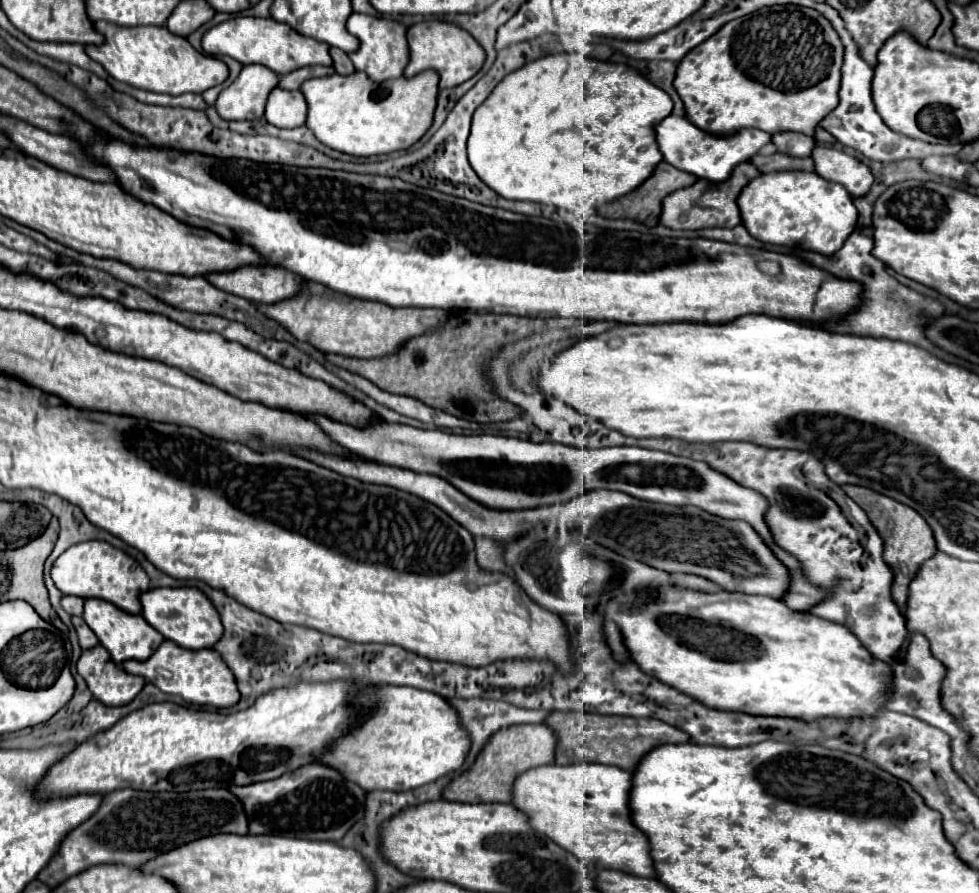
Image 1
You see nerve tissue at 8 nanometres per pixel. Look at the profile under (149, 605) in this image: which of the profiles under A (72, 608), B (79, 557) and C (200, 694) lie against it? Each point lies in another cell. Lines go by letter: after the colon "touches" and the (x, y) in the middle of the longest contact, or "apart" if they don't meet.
A: apart
B: touches (139, 600)
C: touches (187, 647)

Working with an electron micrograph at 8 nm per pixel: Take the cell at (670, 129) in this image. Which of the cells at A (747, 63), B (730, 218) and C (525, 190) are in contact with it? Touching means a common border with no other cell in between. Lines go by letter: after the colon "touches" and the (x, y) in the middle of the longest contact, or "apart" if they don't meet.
A: touches (725, 135)
B: touches (728, 178)
C: touches (655, 131)

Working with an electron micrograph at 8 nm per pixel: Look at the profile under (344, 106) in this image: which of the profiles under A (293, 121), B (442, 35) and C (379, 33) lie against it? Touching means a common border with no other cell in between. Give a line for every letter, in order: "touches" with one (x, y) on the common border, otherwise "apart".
A: touches (306, 105)
B: touches (425, 71)
C: touches (374, 80)

